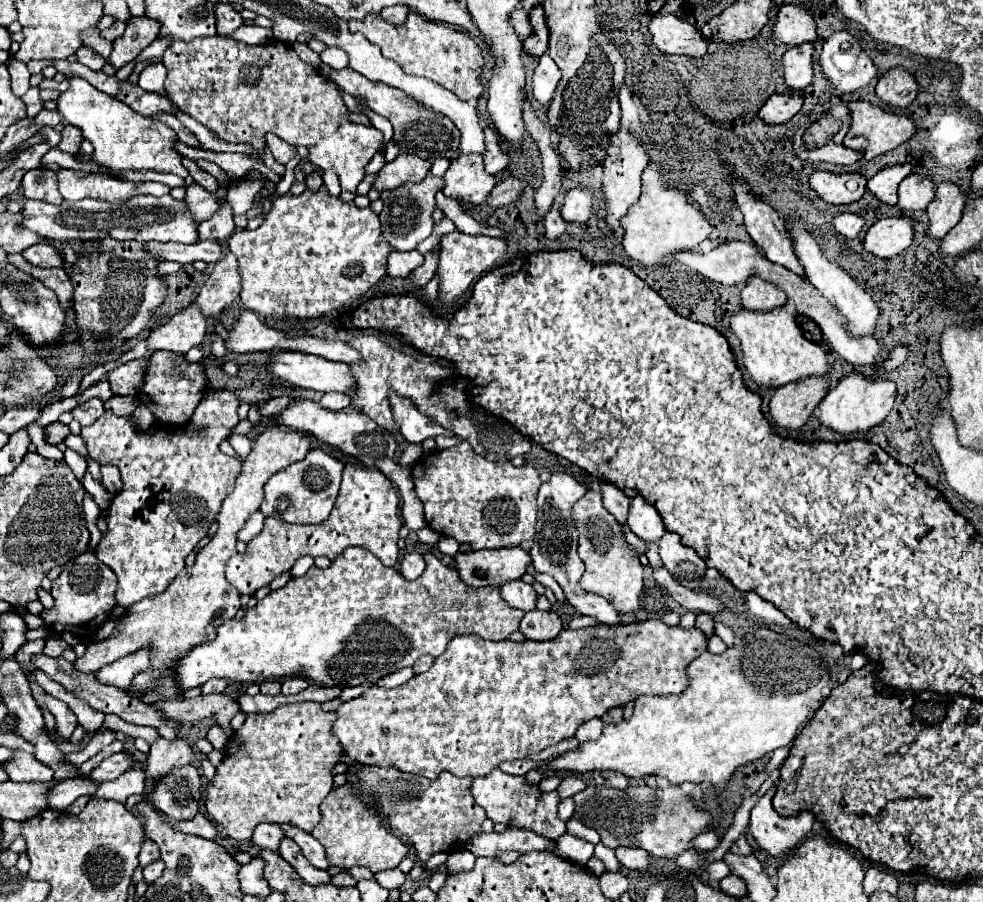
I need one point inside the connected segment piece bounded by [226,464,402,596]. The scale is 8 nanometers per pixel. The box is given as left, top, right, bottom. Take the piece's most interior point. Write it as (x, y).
(366, 514)

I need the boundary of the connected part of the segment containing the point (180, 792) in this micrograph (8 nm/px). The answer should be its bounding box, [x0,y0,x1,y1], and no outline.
[150,764,202,820]

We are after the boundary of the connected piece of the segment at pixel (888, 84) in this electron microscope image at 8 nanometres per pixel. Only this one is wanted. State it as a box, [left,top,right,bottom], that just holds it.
[876,68,920,108]

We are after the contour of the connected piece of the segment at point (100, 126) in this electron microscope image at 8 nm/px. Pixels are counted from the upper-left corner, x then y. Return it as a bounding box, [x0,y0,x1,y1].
[58,78,188,178]

